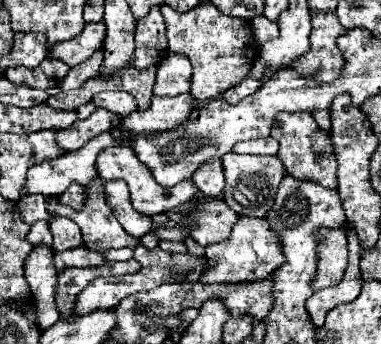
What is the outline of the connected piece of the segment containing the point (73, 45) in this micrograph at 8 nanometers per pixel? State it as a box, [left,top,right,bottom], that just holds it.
[50,22,106,66]

